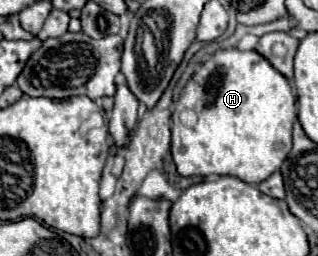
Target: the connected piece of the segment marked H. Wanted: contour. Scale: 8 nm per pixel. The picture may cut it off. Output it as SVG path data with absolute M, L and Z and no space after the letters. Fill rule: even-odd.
M215 51L205 63L201 63L193 79L185 85L179 101L175 103L171 117L171 155L177 171L183 177L207 177L211 173L233 175L245 183L259 185L269 175L273 175L291 153L295 115L297 107L291 95L291 81L287 81L277 69L273 69L257 51ZM181 113L195 113L197 121L193 125L185 125L181 121Z

